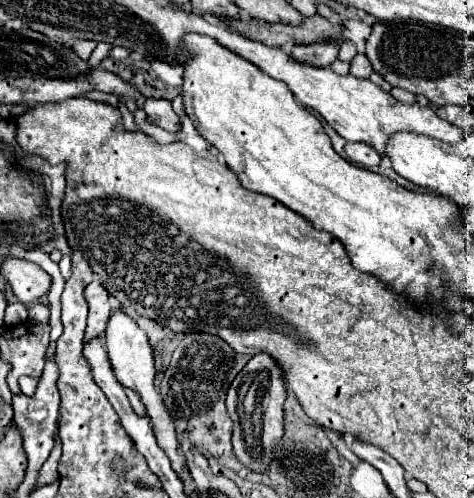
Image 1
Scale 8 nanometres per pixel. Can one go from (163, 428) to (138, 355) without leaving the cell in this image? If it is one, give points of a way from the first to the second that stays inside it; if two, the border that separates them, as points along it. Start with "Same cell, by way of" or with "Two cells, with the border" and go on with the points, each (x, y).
Same cell, by way of (145, 392)

